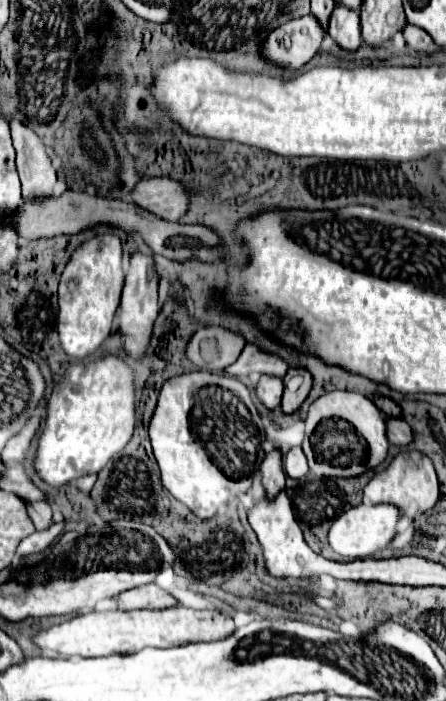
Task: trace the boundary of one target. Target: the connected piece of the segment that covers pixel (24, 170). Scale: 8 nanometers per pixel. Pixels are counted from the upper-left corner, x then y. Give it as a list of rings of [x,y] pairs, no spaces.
[[[11,119],[11,137],[17,151],[17,171],[21,177],[23,199],[49,197],[57,183],[57,171],[51,165],[51,157],[39,135],[27,125]]]

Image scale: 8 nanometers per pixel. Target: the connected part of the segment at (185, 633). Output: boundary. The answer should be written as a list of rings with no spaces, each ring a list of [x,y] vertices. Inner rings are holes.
[[[155,583],[125,591],[119,595],[119,609],[123,611],[93,611],[93,613],[85,613],[85,615],[63,615],[69,616],[69,621],[59,623],[47,631],[39,631],[35,635],[35,645],[39,645],[43,651],[49,653],[57,653],[61,657],[103,657],[103,655],[129,655],[129,653],[137,653],[145,647],[177,647],[177,645],[187,645],[193,641],[219,641],[225,639],[227,635],[231,635],[235,631],[235,623],[229,615],[225,615],[223,611],[217,609],[189,609],[189,607],[175,607],[177,599],[167,593],[165,589],[157,587]]]

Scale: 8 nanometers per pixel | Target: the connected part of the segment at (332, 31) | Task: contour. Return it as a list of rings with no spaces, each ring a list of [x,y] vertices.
[[[337,5],[331,13],[329,21],[329,35],[337,41],[337,45],[345,51],[357,51],[361,45],[361,25],[359,13],[349,11],[343,5]]]

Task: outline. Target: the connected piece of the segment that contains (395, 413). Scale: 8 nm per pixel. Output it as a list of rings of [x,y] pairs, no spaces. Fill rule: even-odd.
[[[373,395],[375,399],[375,405],[381,409],[381,413],[389,415],[389,417],[399,417],[401,415],[401,409],[395,401],[391,401],[389,397],[381,397],[381,395]]]

